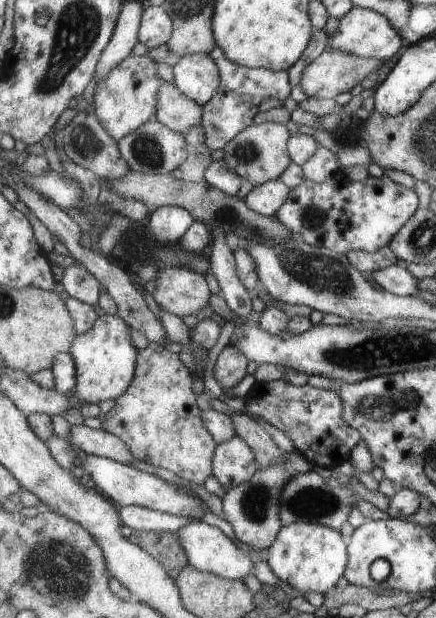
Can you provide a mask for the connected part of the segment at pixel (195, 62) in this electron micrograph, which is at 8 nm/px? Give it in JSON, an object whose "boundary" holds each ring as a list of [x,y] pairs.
{"boundary":[[[208,54],[172,59],[173,83],[197,104],[206,105],[220,88],[220,70]]]}

